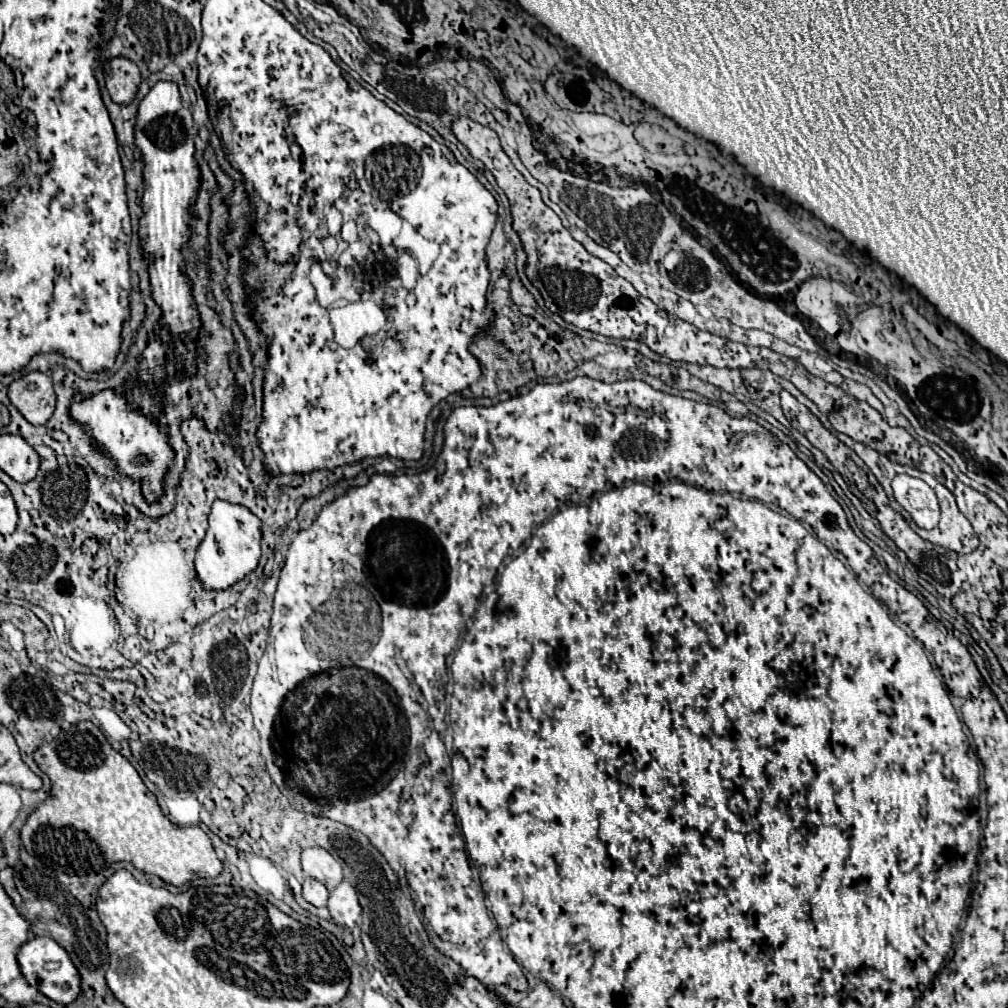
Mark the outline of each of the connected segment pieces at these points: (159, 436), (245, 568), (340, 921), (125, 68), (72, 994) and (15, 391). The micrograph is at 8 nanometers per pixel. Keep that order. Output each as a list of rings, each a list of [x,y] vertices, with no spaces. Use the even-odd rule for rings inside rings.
[[[101,391],[87,399],[75,395],[71,403],[71,417],[87,425],[91,437],[117,461],[121,473],[143,481],[147,501],[157,501],[161,497],[163,477],[167,467],[173,463],[175,453],[157,421],[151,421],[139,409],[127,409],[127,401],[117,397],[113,391]]]
[[[217,499],[209,515],[209,529],[197,549],[195,569],[207,589],[227,589],[251,573],[261,557],[261,521],[243,505]]]
[[[343,881],[335,891],[331,891],[327,907],[329,907],[333,921],[341,927],[351,929],[357,925],[357,919],[361,917],[361,905],[357,899],[357,891],[347,881]]]
[[[117,57],[117,59],[107,61],[105,83],[107,83],[109,95],[115,103],[129,105],[137,95],[137,89],[141,83],[141,73],[133,61]]]
[[[33,937],[31,941],[27,941],[21,947],[17,961],[21,965],[21,973],[27,979],[27,983],[31,987],[37,987],[45,997],[61,1005],[69,1005],[79,997],[81,975],[77,973],[77,967],[73,965],[69,953],[65,953],[65,949],[61,949],[61,945],[57,945],[57,941],[53,941],[51,937]],[[51,963],[53,963],[53,971],[51,971]]]
[[[31,371],[9,385],[9,399],[31,425],[45,425],[55,409],[51,379],[41,371]]]

